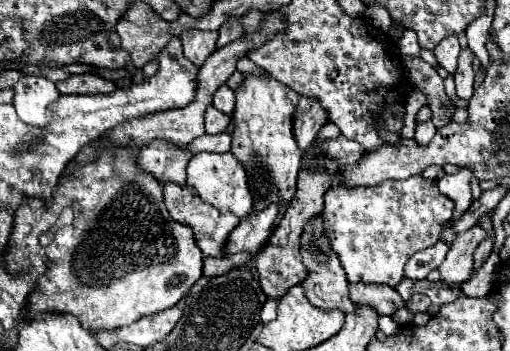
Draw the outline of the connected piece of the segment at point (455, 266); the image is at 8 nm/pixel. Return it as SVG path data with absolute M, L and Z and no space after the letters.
M473 227L471 231L459 233L457 239L453 241L445 261L439 265L439 273L441 273L441 281L443 283L465 283L471 273L473 273L473 251L479 245L479 241L483 241L487 233L481 231L479 227Z

